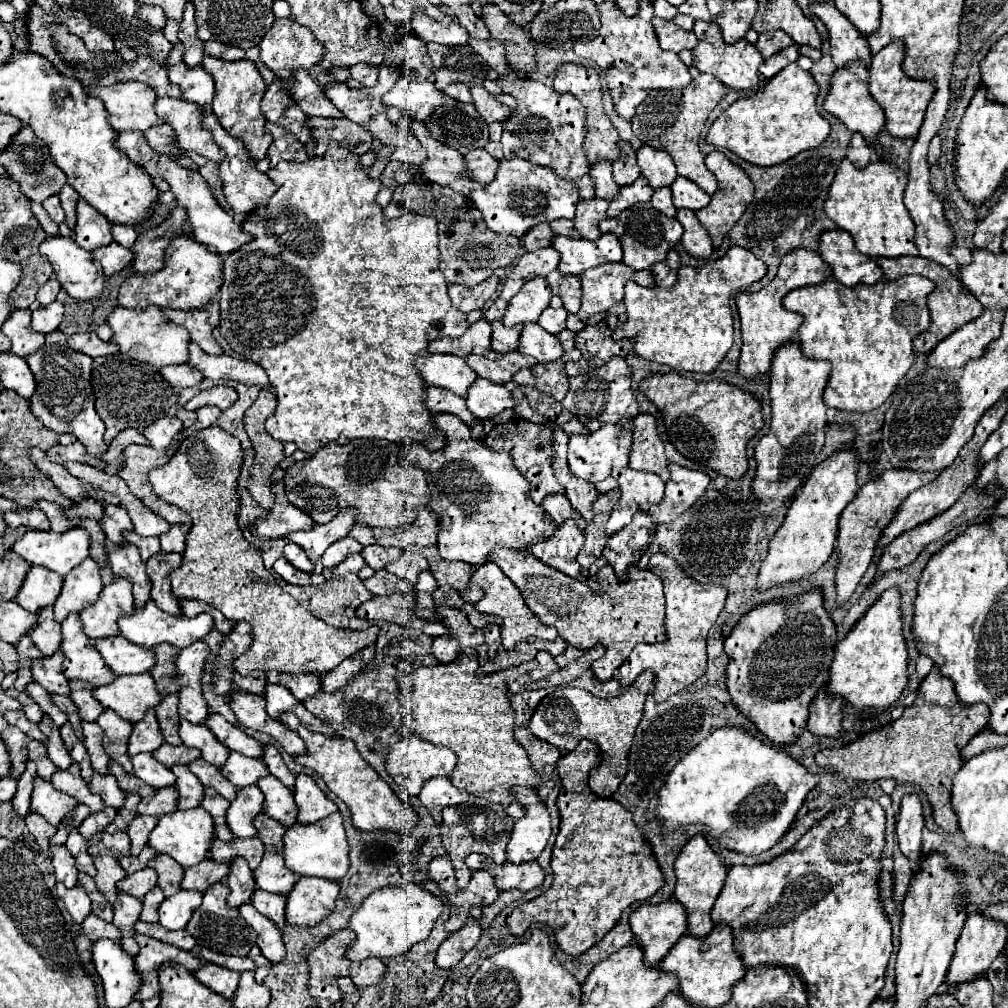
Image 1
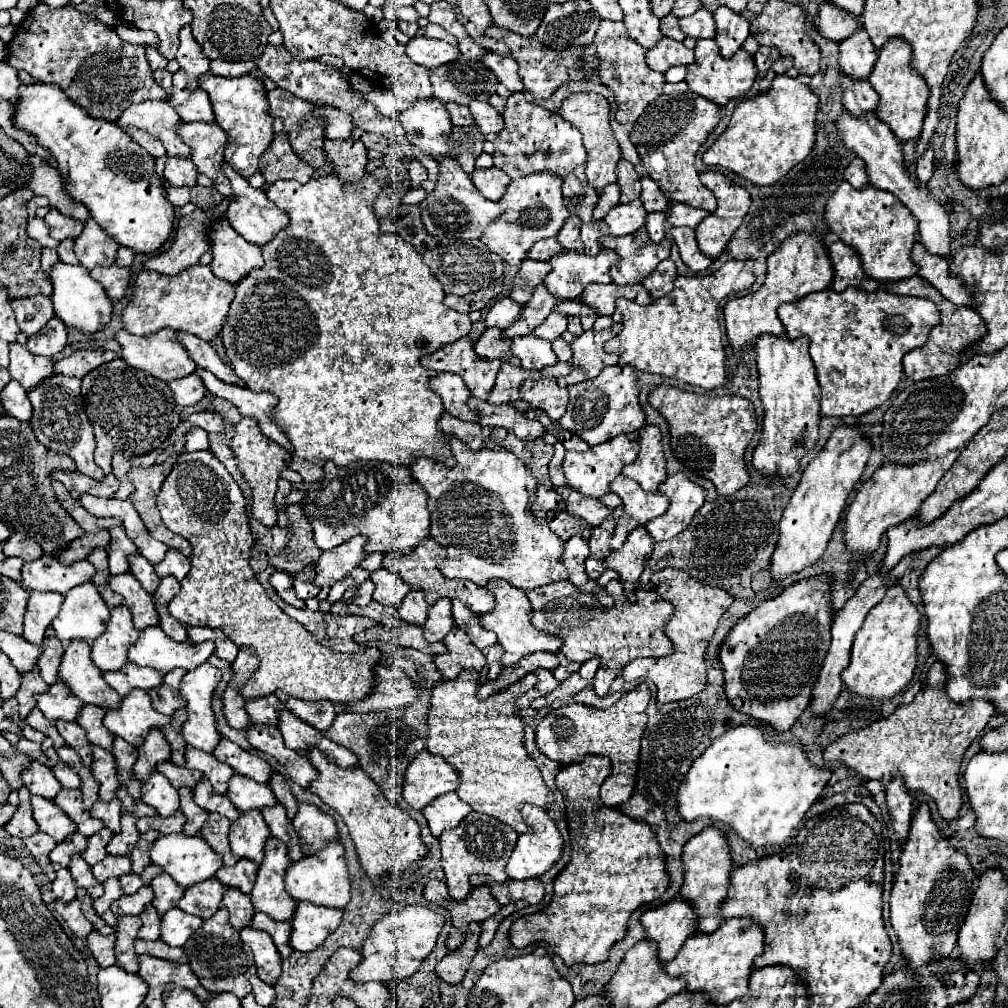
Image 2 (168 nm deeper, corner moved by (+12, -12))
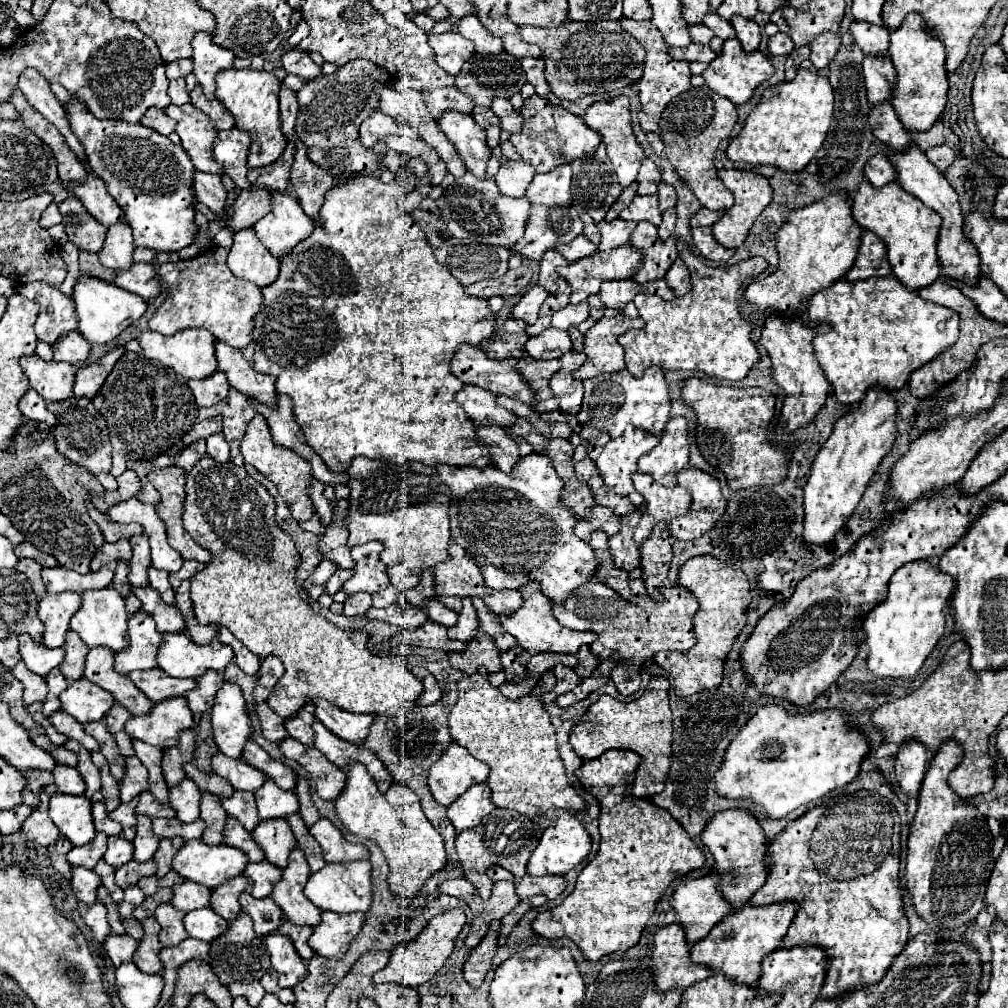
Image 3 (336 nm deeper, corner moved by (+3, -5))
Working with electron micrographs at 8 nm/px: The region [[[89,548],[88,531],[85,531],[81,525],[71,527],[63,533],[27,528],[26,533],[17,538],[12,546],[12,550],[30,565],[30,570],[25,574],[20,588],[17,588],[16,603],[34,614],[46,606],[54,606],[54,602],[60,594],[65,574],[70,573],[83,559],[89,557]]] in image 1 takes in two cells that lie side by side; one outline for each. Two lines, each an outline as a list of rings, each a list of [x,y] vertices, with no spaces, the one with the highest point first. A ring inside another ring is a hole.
[[[79,525],[65,530],[63,533],[52,532],[51,530],[39,530],[27,528],[22,537],[17,538],[12,550],[23,557],[30,566],[40,565],[53,571],[62,578],[70,573],[76,565],[79,565],[86,557],[89,557],[90,537],[88,531]]]
[[[33,565],[17,588],[16,603],[28,612],[37,613],[46,606],[54,606],[60,594],[63,578],[44,566]]]

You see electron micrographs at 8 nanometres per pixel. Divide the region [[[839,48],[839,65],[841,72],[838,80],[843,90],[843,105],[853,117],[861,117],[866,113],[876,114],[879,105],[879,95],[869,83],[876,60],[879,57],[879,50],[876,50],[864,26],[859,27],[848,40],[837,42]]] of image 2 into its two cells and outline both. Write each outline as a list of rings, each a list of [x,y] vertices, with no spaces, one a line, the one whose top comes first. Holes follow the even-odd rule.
[[[864,26],[848,40],[837,42],[839,65],[845,76],[856,81],[869,81],[879,50],[876,50]]]
[[[839,73],[839,82],[843,90],[843,105],[853,117],[861,117],[866,113],[876,114],[879,105],[879,95],[869,81],[856,81]]]

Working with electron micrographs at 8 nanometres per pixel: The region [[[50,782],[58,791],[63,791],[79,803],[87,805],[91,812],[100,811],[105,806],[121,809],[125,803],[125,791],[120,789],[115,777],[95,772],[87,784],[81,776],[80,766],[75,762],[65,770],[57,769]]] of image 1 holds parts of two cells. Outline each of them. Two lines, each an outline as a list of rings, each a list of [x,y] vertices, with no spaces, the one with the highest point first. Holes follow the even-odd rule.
[[[73,762],[65,770],[57,769],[50,780],[58,791],[63,791],[71,795],[79,803],[85,804],[91,812],[97,812],[105,807],[102,798],[96,795],[89,788],[89,784],[81,776],[81,769],[78,764]]]
[[[95,772],[89,781],[89,788],[92,792],[102,798],[105,806],[115,807],[121,809],[125,803],[125,791],[120,789],[115,777],[111,774],[104,774]]]

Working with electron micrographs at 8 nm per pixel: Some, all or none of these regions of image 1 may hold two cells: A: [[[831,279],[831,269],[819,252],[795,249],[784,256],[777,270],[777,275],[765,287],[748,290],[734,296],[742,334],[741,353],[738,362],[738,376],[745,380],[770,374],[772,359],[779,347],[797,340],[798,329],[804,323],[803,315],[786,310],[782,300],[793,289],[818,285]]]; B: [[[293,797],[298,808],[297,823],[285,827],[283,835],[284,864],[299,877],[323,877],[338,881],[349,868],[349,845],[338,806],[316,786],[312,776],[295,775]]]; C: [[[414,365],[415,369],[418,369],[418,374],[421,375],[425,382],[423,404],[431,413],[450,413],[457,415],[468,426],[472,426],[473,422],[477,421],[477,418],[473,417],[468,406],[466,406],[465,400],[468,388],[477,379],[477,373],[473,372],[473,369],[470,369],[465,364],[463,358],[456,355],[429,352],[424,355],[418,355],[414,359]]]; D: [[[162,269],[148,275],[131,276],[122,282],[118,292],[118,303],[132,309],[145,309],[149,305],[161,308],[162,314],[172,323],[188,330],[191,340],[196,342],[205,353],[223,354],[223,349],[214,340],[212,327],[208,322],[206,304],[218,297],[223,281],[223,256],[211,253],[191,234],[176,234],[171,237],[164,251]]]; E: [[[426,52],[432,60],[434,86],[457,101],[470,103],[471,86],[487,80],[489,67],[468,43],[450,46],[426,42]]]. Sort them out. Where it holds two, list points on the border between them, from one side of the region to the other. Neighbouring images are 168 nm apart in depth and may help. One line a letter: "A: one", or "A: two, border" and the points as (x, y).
A: one
B: two, border (337, 810), (311, 823), (297, 822)
C: two, border (425, 384), (448, 388), (456, 394), (465, 397)
D: two, border (161, 308), (168, 307), (181, 310), (204, 308)
E: two, border (470, 86), (466, 82), (456, 81), (448, 84), (441, 90)

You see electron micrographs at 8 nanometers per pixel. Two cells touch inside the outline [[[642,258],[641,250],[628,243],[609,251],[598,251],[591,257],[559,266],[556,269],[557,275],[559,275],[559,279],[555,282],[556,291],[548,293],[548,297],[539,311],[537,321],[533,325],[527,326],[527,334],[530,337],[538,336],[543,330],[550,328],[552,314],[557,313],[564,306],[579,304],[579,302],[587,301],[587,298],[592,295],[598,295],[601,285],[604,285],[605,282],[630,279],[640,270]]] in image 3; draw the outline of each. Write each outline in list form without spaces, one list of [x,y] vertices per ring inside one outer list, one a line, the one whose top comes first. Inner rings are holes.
[[[628,243],[609,251],[598,251],[591,257],[559,266],[556,271],[560,278],[569,283],[572,291],[569,297],[570,304],[579,304],[579,302],[587,301],[587,298],[592,295],[598,295],[601,285],[605,282],[630,279],[636,275],[641,268],[642,258],[641,250]]]
[[[560,278],[555,282],[556,291],[548,293],[546,301],[541,306],[537,321],[533,325],[527,326],[527,334],[532,336],[538,336],[543,330],[550,328],[552,314],[557,313],[560,308],[570,305],[569,297],[572,294],[569,283],[563,278]]]

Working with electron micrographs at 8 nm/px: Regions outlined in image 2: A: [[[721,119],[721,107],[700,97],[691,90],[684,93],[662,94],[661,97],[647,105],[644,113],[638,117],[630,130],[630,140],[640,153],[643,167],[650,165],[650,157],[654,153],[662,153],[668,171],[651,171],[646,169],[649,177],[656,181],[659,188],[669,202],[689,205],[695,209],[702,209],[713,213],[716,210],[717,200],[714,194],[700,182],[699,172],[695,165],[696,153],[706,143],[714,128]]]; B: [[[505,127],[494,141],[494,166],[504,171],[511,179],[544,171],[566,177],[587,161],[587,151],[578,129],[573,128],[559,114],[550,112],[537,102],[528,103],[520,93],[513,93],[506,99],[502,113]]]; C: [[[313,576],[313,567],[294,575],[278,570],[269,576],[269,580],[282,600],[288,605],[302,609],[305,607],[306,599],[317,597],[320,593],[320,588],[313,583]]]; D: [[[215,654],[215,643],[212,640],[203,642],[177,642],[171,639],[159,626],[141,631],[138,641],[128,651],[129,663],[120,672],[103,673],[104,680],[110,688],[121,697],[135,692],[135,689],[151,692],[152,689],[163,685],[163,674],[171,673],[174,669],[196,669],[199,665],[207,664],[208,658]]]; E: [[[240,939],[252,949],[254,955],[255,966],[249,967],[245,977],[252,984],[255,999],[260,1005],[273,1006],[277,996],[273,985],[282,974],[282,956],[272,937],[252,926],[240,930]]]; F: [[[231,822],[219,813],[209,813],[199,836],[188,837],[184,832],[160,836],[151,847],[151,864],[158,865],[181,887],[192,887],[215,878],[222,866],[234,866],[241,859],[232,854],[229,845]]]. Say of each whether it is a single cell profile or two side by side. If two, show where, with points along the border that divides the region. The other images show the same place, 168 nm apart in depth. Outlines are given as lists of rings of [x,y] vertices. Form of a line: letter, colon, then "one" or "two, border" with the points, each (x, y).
A: one
B: one
C: two, border (293, 575), (293, 591), (304, 601)
D: two, border (129, 662), (154, 668), (162, 674)
E: two, border (255, 966), (257, 976), (272, 986)
F: two, border (199, 836), (222, 858), (224, 865)

